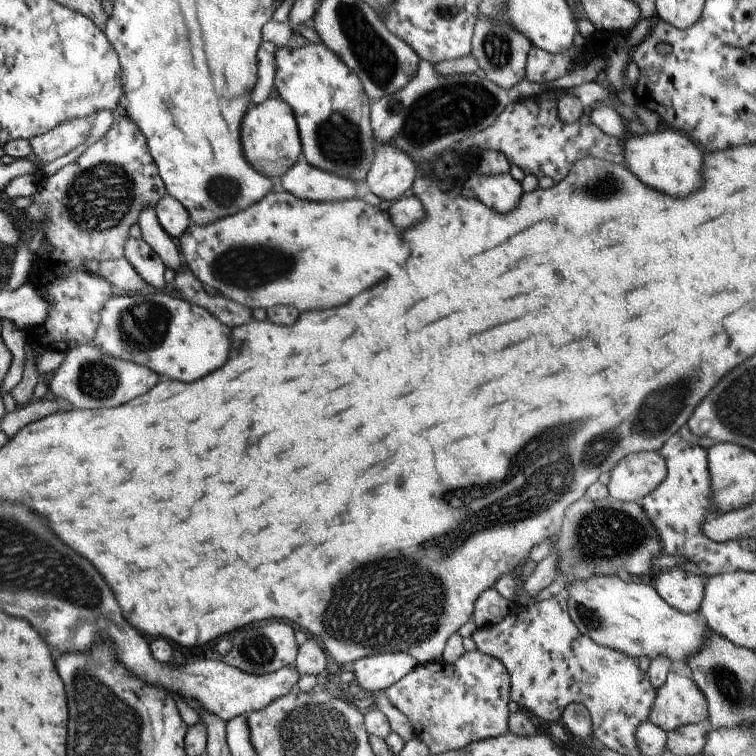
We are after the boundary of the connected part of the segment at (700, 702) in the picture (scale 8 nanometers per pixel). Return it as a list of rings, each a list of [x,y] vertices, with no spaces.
[[[669,670],[667,679],[655,692],[648,721],[667,734],[685,724],[705,723],[707,718],[707,704],[705,704],[705,698],[697,689],[697,686],[687,676],[675,674],[675,672]]]

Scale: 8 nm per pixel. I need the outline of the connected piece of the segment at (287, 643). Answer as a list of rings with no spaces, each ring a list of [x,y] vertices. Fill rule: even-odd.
[[[271,620],[267,624],[253,626],[253,628],[241,628],[241,630],[235,632],[231,642],[233,642],[231,650],[225,656],[222,656],[222,662],[255,676],[271,674],[271,672],[291,666],[298,650],[294,631],[291,630],[289,624],[285,624],[281,620]]]

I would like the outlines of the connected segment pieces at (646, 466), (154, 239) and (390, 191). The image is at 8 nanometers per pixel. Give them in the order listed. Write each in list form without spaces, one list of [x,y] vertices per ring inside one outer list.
[[[658,451],[626,454],[610,470],[608,496],[621,502],[639,502],[665,478],[666,464]]]
[[[142,208],[136,223],[140,228],[140,238],[157,254],[165,268],[171,268],[176,273],[182,267],[183,260],[175,240],[160,227],[154,208]]]
[[[375,144],[374,159],[364,180],[377,198],[393,202],[409,193],[416,175],[417,168],[405,153],[388,144]]]

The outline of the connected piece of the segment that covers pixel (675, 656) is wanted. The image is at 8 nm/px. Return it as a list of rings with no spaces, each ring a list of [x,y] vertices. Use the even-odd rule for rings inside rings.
[[[589,576],[573,580],[564,587],[567,613],[580,634],[598,646],[611,648],[629,656],[635,662],[645,656],[652,660],[665,656],[672,662],[687,662],[689,656],[699,652],[707,636],[706,623],[698,619],[697,612],[681,614],[655,593],[651,586],[641,582],[623,582],[615,576]]]

